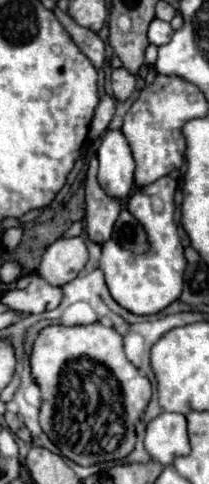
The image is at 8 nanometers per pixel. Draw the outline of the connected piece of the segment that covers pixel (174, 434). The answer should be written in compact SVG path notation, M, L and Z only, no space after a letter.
M161 412L147 424L145 450L153 460L163 466L173 464L177 456L187 456L191 452L187 436L187 418L183 414Z

